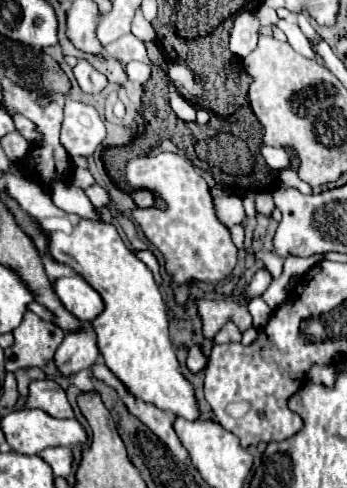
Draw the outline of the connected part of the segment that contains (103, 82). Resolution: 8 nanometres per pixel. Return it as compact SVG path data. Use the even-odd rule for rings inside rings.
M81 60L75 68L75 78L79 82L79 86L85 92L101 92L107 86L107 76L101 74L97 68L93 68L87 60Z

